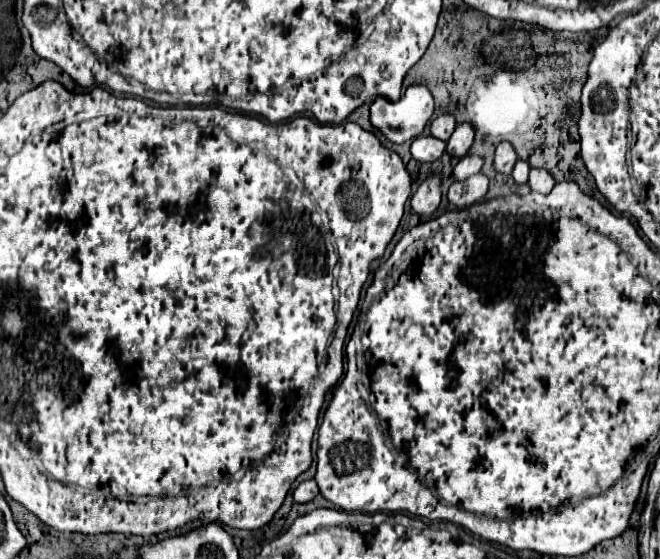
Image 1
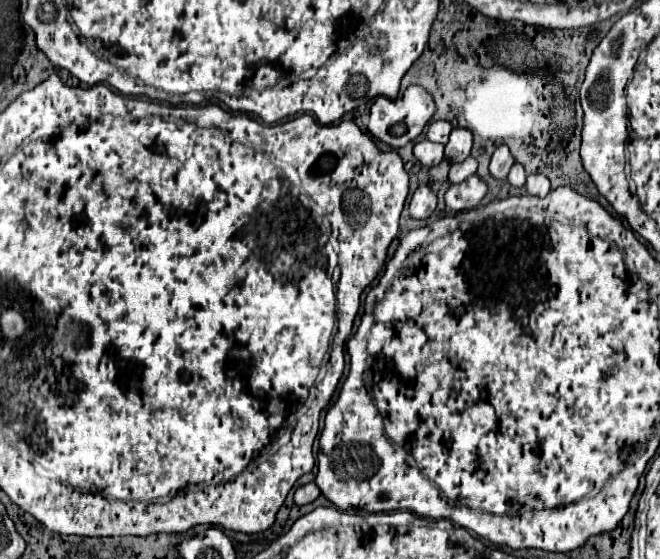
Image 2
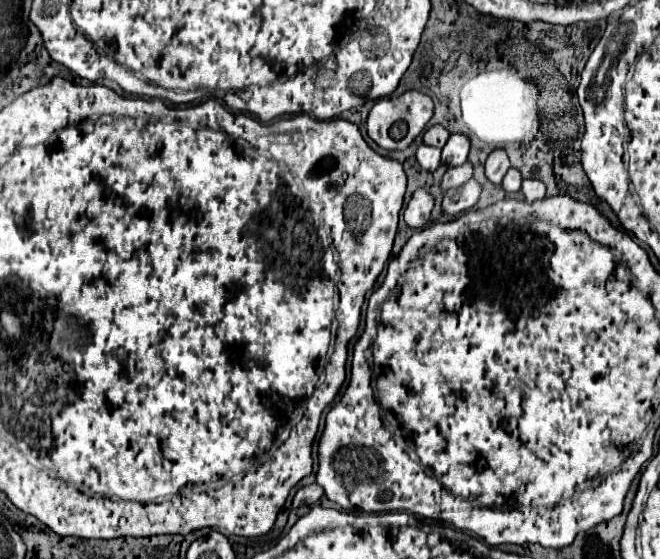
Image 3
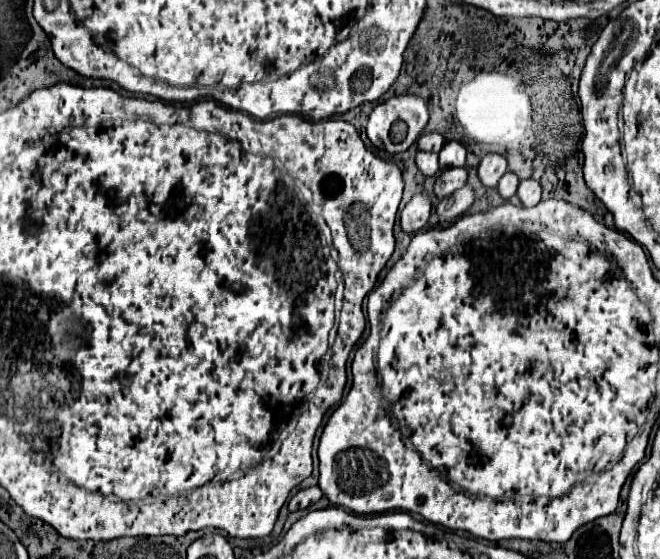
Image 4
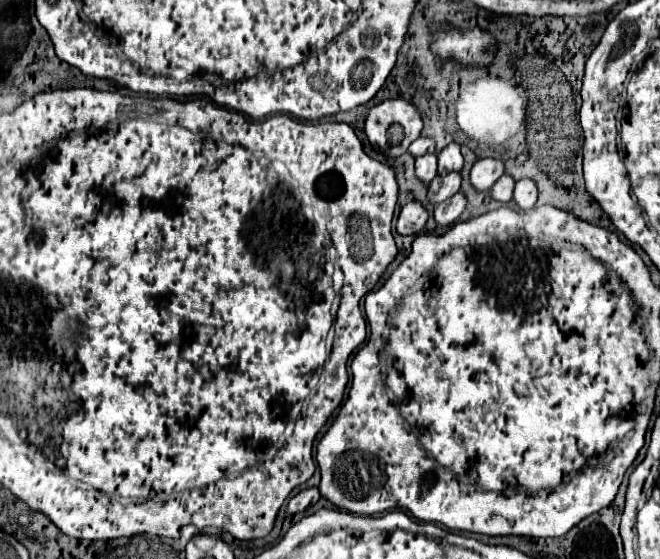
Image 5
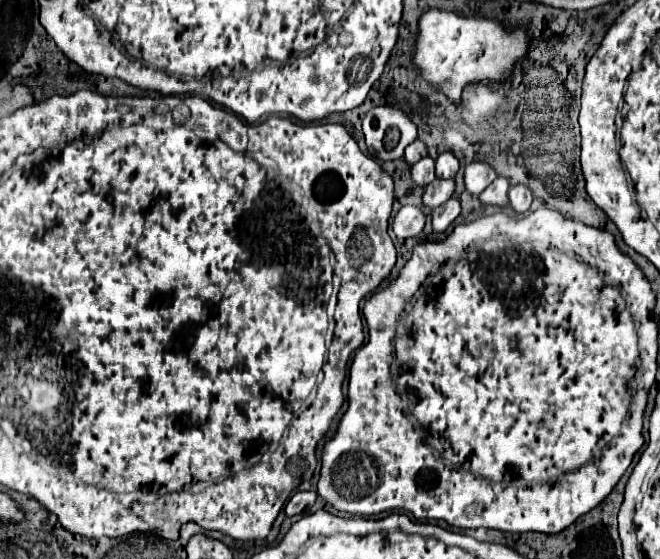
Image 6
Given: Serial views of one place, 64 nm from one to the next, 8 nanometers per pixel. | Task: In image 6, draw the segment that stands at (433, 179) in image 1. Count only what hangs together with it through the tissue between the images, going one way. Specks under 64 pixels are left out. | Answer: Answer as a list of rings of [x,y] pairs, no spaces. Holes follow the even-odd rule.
[[[402,206],[394,218],[392,230],[398,238],[410,238],[418,236],[424,230],[426,216],[418,206]]]

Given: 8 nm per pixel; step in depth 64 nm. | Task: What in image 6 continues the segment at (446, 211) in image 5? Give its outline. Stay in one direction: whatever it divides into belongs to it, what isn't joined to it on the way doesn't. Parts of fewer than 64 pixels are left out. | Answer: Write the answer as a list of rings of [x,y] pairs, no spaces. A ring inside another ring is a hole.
[[[450,198],[448,202],[444,202],[442,206],[434,208],[432,212],[432,226],[436,232],[444,232],[460,214],[460,200],[458,198]]]

